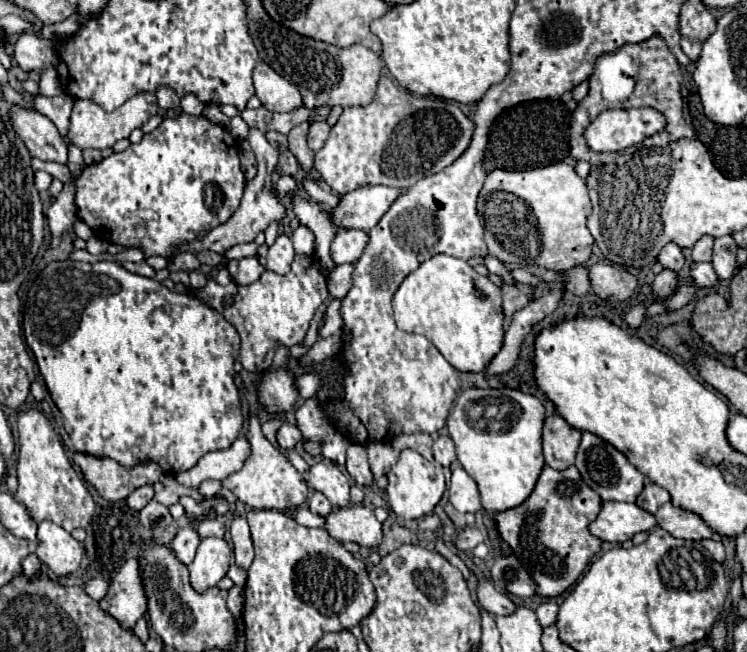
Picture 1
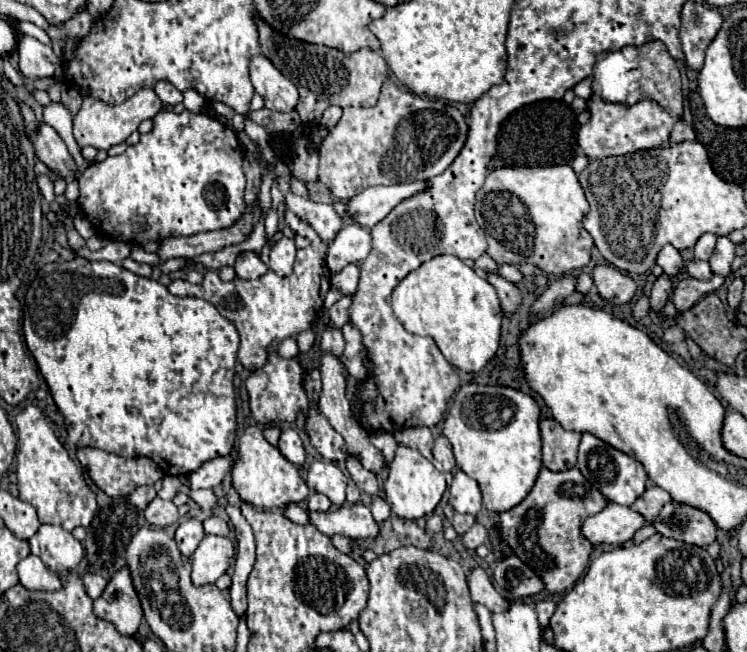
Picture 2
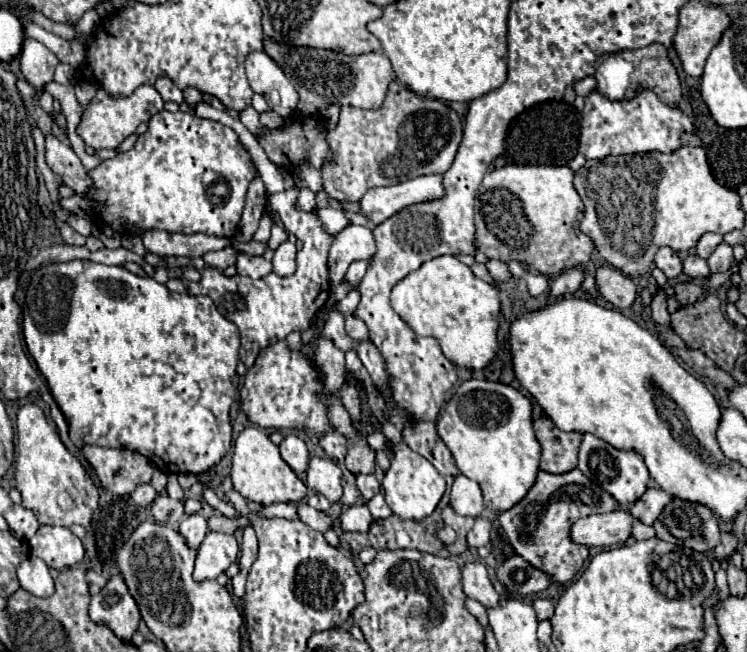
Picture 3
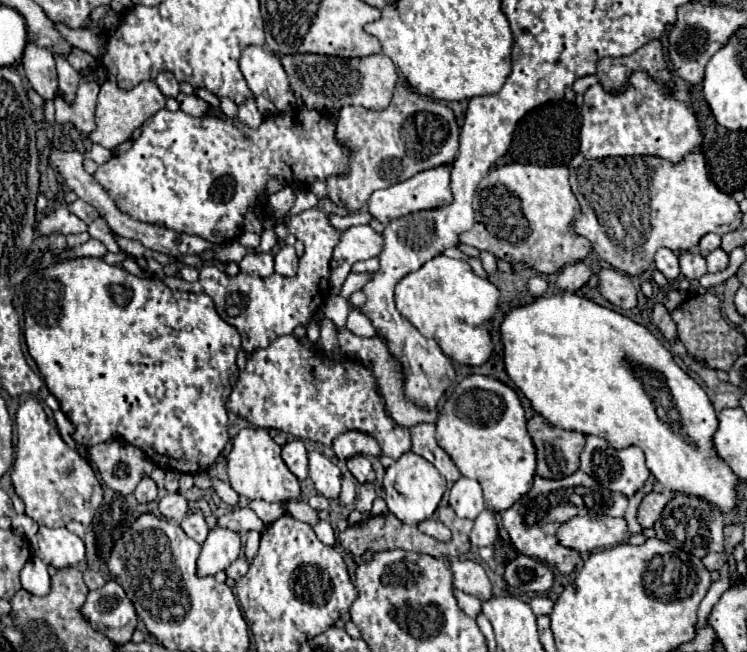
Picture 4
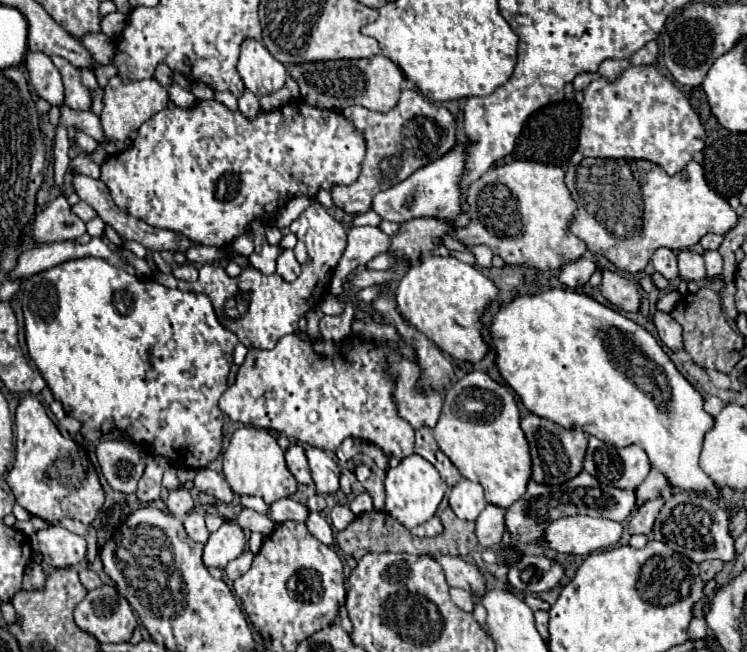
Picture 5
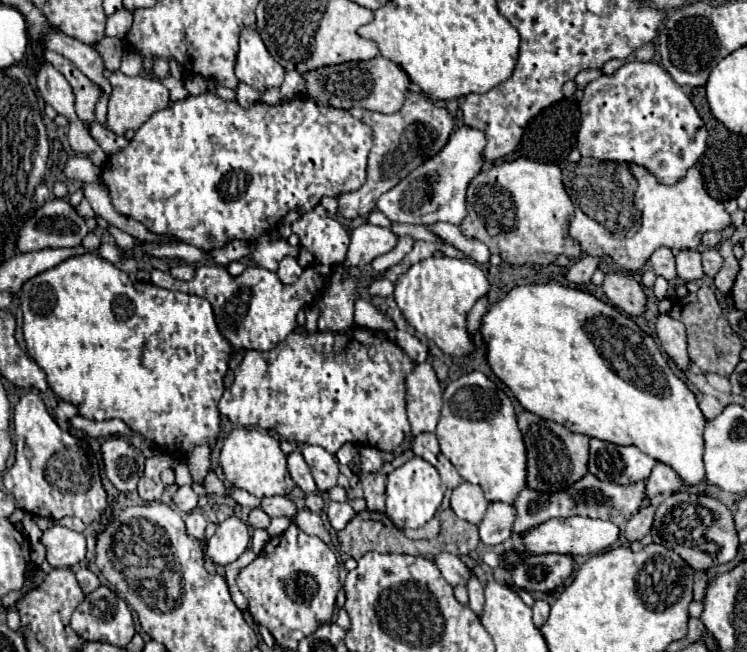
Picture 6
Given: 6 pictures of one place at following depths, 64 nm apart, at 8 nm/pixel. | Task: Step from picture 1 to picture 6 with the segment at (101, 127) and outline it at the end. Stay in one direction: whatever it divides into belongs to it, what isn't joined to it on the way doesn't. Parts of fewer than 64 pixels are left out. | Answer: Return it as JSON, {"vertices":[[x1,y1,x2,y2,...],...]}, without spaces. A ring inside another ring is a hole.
{"vertices":[[114,72,112,78,112,96,108,102,108,130,122,136,126,130,138,130,154,112,164,110,170,104,170,92,158,80,148,80,142,76,124,76]]}

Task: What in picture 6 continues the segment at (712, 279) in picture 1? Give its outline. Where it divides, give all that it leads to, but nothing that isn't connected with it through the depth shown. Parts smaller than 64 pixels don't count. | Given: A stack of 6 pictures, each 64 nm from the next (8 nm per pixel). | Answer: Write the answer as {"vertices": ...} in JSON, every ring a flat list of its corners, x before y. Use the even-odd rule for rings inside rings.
{"vertices":[[680,250,676,254,676,272,684,282,700,280,704,276,700,252,698,250]]}

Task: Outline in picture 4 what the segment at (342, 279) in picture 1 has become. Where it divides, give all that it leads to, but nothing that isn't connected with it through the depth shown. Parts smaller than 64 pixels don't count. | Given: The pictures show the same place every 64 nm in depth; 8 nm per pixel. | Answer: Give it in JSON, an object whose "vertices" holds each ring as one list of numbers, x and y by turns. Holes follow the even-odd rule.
{"vertices":[[370,258,370,260,354,264,352,272,376,272,378,268,380,268,380,260,378,258]]}

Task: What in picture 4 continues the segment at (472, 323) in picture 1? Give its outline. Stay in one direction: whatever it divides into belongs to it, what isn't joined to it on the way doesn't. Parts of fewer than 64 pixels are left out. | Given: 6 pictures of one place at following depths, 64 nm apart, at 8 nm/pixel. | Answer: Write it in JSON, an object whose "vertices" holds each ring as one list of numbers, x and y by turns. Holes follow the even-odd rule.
{"vertices":[[442,254,428,260,420,270,406,274,394,290,398,312,426,338,434,338,446,356,468,366,480,366,492,354,490,332,484,324,492,318,498,296,498,288,490,280,476,276,468,262]]}

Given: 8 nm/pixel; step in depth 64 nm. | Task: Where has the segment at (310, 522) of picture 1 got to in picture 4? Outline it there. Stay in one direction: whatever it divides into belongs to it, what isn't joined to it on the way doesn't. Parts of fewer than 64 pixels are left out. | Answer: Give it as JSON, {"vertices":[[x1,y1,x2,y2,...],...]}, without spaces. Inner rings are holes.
{"vertices":[[250,500,250,508,262,518,262,520,268,520,268,522,274,522,276,518,280,518,280,512,282,512,282,506,280,504,268,504,264,500]]}

